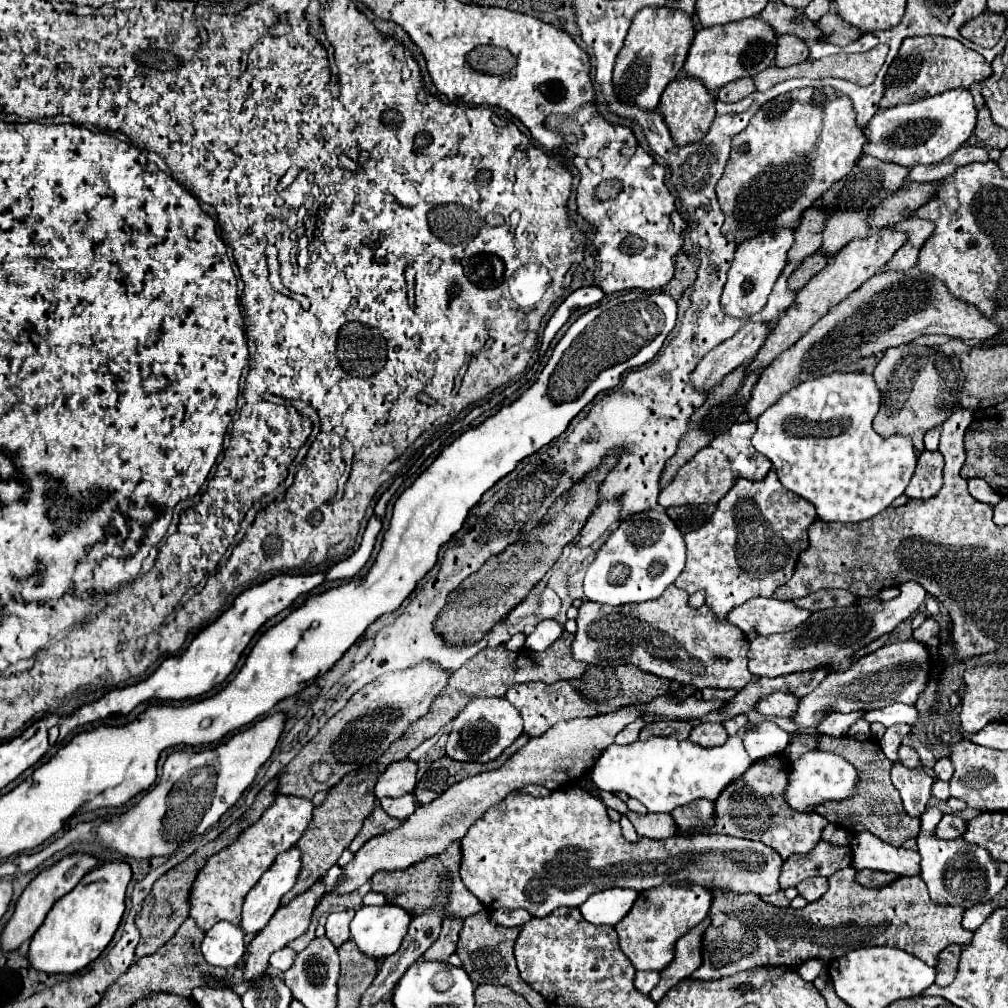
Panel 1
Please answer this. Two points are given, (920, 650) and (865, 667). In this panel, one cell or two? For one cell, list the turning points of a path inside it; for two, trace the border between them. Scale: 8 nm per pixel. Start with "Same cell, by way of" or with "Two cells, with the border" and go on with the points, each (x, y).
Same cell, by way of (893, 661)

